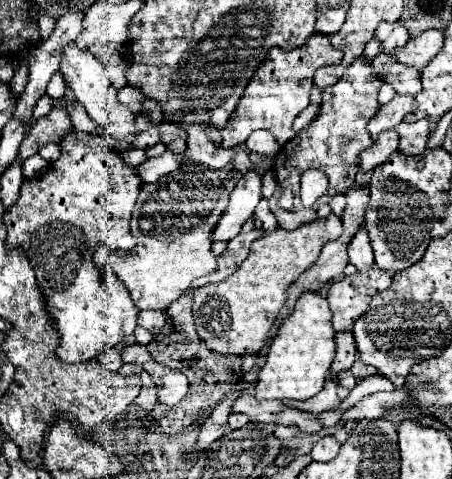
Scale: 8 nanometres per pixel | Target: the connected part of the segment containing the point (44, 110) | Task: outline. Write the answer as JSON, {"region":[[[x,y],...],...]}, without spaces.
{"region":[[[45,94],[38,100],[33,110],[33,117],[36,119],[44,117],[48,115],[52,108],[52,98]]]}

